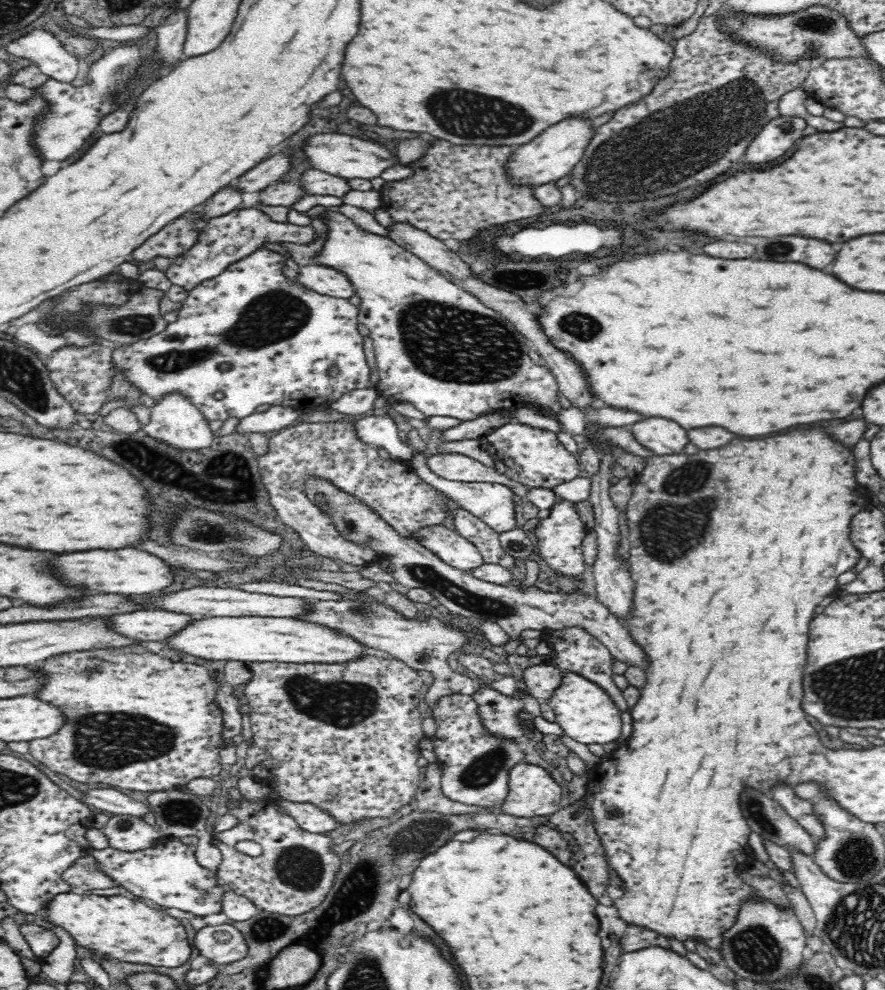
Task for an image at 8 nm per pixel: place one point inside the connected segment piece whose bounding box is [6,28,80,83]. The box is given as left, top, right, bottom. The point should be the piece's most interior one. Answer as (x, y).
(44, 49)

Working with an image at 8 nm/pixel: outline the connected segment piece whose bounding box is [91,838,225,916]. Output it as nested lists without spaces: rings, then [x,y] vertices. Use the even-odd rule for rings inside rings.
[[[167,838],[162,843],[136,852],[124,852],[109,846],[93,849],[91,855],[104,875],[138,900],[147,900],[151,905],[160,907],[177,908],[196,916],[220,913],[220,900],[225,887],[214,872],[198,863],[194,853],[193,846],[184,844],[178,838]]]

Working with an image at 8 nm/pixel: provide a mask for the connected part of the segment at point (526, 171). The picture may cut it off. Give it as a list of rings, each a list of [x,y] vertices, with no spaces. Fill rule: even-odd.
[[[586,118],[562,120],[556,126],[540,132],[536,138],[532,138],[530,143],[517,146],[511,161],[507,164],[507,170],[517,182],[529,182],[533,186],[560,180],[562,176],[572,172],[582,160],[595,132],[596,128]]]

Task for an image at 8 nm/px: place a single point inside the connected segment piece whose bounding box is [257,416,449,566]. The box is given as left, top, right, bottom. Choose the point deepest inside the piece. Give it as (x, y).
(392, 489)

